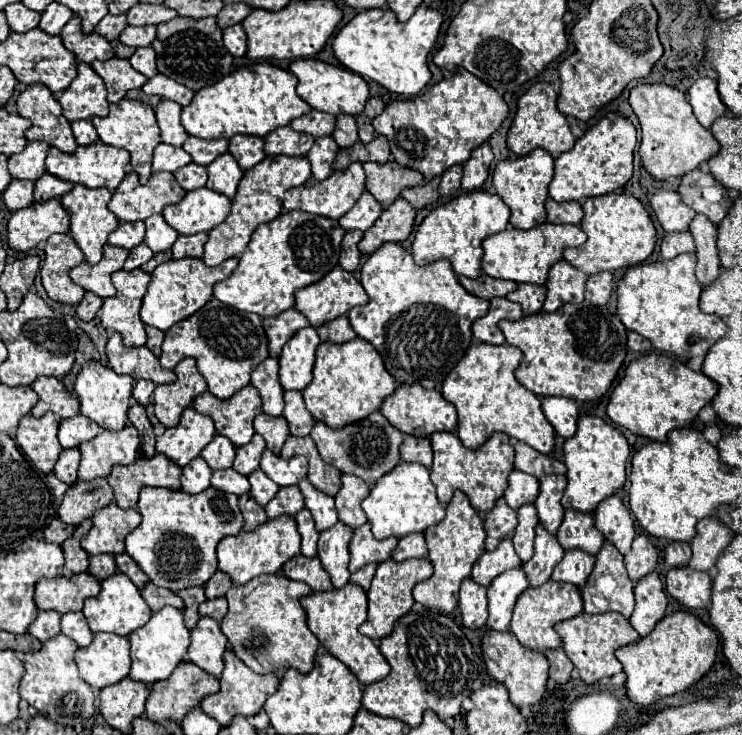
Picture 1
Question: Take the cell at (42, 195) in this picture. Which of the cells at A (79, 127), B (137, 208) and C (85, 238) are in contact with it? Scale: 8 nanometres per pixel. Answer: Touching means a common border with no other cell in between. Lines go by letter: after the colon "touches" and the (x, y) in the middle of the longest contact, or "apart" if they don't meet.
A: apart
B: apart
C: touches (67, 192)

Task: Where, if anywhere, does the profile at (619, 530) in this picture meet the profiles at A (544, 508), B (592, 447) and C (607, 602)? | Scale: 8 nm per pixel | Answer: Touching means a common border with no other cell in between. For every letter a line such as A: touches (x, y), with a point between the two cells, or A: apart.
A: apart
B: touches (604, 500)
C: touches (614, 547)

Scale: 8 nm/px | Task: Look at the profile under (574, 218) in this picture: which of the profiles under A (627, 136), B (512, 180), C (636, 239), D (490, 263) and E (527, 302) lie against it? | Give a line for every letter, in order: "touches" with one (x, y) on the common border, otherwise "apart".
A: touches (565, 201)
B: touches (545, 209)
C: touches (583, 214)
D: touches (562, 223)
E: apart

